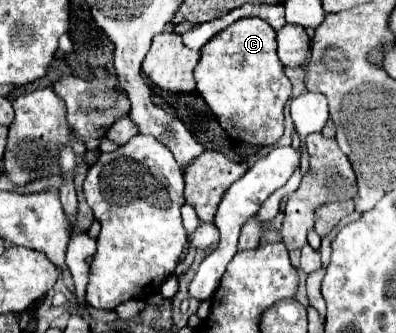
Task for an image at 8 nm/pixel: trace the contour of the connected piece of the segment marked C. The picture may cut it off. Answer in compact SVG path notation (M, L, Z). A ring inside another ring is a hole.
M240 18L208 40L194 78L198 94L232 140L270 146L282 136L282 110L290 100L292 86L276 56L276 32L262 18Z

